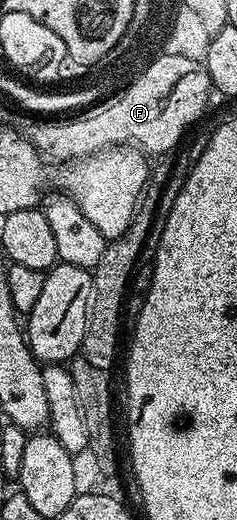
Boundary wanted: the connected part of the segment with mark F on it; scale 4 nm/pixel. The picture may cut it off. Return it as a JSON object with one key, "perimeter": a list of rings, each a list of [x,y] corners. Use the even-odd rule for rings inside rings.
{"perimeter":[[[163,51],[121,92],[108,95],[66,119],[32,120],[35,122],[21,129],[21,133],[39,154],[55,163],[91,157],[113,145],[135,146],[147,155],[167,155],[184,140],[183,132],[206,111],[207,96],[212,93],[202,60]]]}

